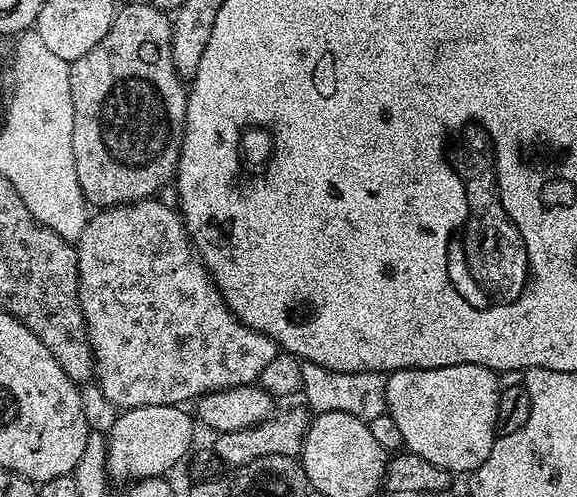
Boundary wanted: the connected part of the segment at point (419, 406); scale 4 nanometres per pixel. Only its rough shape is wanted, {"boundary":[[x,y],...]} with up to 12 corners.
{"boundary":[[399,369],[386,412],[406,452],[475,472],[497,436],[500,378]]}

